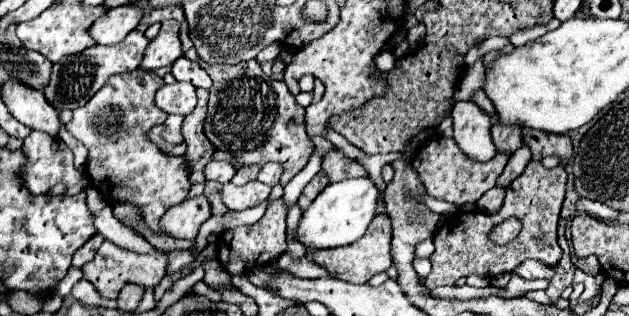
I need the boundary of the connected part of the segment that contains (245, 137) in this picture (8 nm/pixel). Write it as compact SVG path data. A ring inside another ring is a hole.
M191 48L185 58L197 62L213 78L209 112L205 120L205 136L217 150L229 152L239 164L265 166L267 162L277 162L283 166L281 186L285 186L311 158L313 144L305 134L305 108L295 102L295 96L283 80L273 80L267 76L257 60L239 64L209 64L197 56ZM289 118L295 118L295 126L287 126Z

